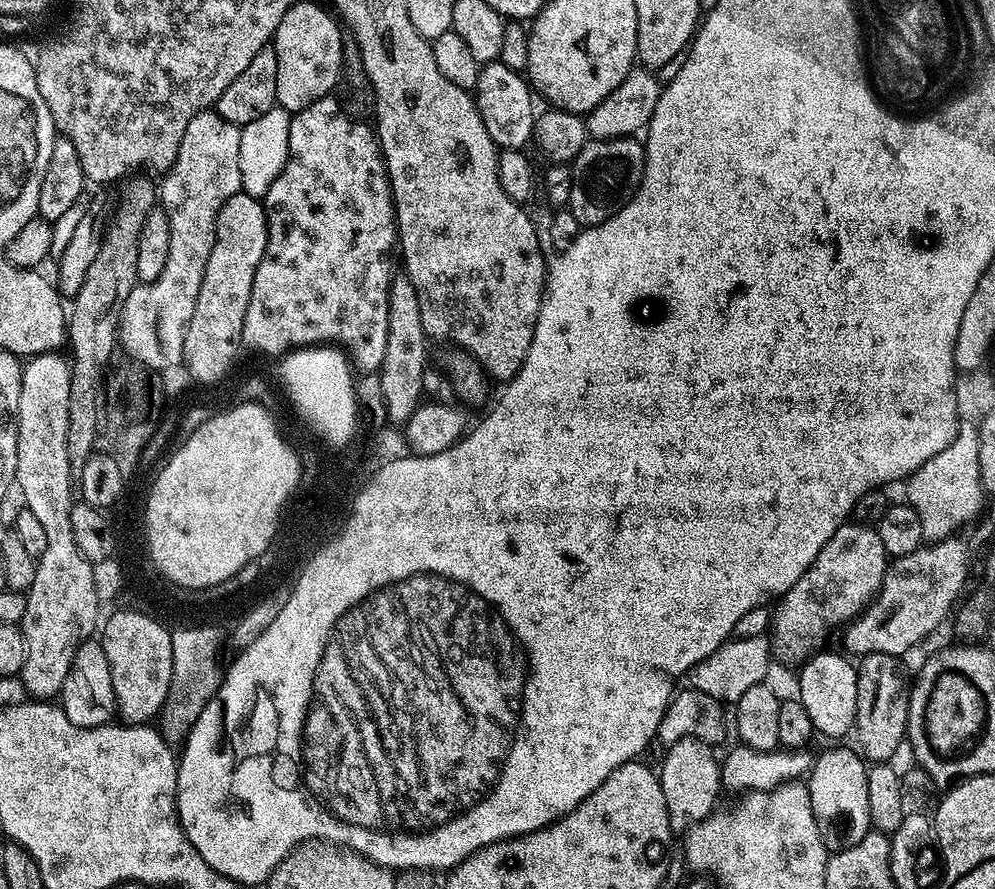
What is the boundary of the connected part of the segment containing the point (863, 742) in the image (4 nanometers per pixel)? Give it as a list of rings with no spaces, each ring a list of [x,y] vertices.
[[[870,654],[858,660],[858,710],[854,737],[860,743],[859,751],[872,762],[891,761],[891,756],[899,750],[900,744],[902,748],[908,734],[910,680],[904,677],[900,663],[890,654]]]

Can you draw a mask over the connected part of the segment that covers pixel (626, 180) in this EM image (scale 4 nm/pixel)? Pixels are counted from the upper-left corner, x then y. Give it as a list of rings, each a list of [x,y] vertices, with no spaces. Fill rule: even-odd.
[[[623,136],[617,140],[589,139],[570,165],[572,185],[566,205],[580,226],[606,222],[635,194],[644,173],[644,145],[639,139]]]

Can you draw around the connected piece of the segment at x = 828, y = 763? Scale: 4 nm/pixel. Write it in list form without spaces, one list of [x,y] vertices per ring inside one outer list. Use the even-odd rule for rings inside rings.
[[[832,748],[820,757],[815,757],[806,783],[810,794],[810,806],[814,810],[820,831],[824,834],[824,843],[829,849],[839,850],[847,845],[856,844],[872,828],[870,810],[866,806],[867,777],[868,768],[859,751]]]

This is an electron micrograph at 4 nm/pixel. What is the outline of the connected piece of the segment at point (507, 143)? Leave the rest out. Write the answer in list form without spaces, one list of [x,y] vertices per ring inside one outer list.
[[[499,62],[485,64],[479,69],[474,87],[474,99],[478,114],[486,126],[486,134],[495,142],[497,149],[527,149],[536,130],[537,113],[532,112],[533,89],[521,73],[510,70],[510,66]]]

